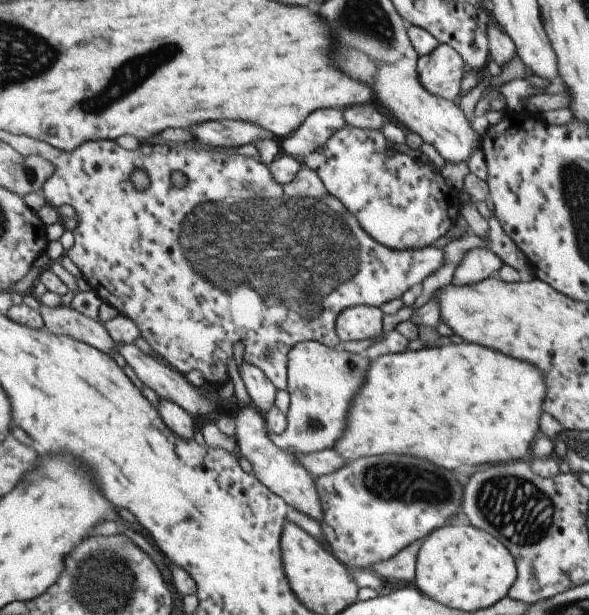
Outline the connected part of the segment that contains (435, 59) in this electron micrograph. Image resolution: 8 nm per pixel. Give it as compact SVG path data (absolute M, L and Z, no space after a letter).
M439 43L431 53L416 60L420 85L431 94L452 101L460 91L463 59L448 44Z

